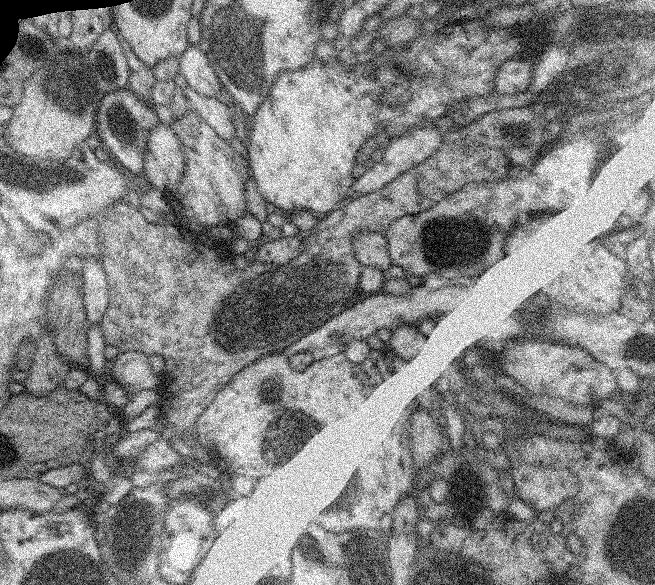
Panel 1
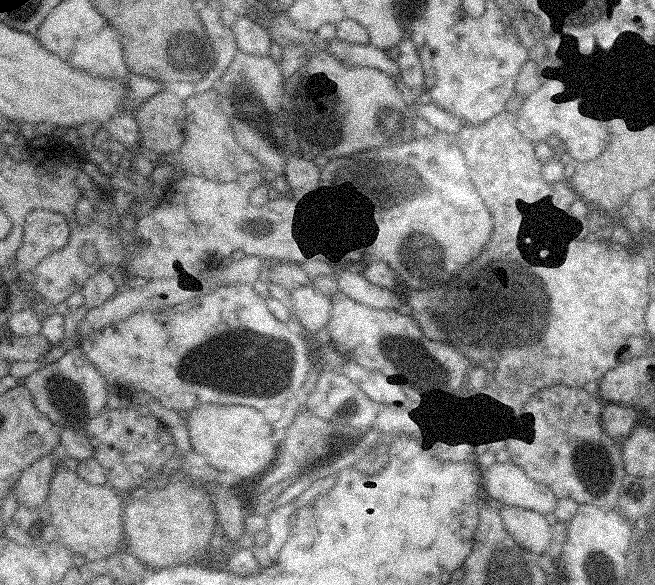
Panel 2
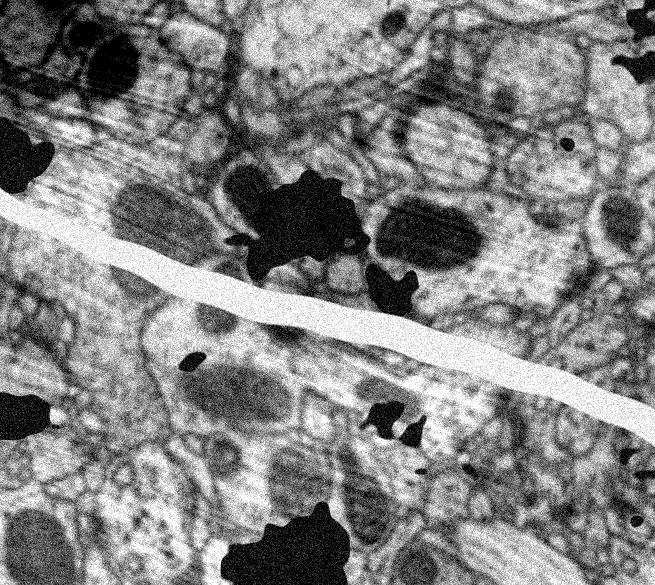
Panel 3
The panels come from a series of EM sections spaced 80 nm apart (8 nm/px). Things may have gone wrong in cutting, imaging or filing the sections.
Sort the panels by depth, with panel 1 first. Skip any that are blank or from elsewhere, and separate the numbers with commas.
1, 2, 3

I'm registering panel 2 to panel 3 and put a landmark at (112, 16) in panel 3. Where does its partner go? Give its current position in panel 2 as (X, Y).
(604, 509)

